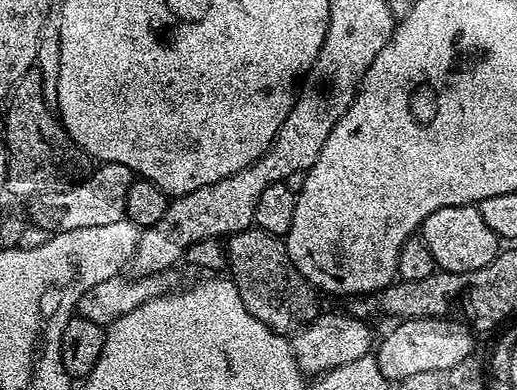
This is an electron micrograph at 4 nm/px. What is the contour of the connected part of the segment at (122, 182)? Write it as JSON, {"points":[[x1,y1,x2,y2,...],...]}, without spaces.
{"points":[[99,163,97,169,99,171,92,170,82,181,66,189,46,191,34,196,30,200,30,218,33,223,35,218,36,225,43,233,54,233,73,229,93,229,97,225,110,225,126,219,125,197,129,197,133,172,125,165,116,163]]}

